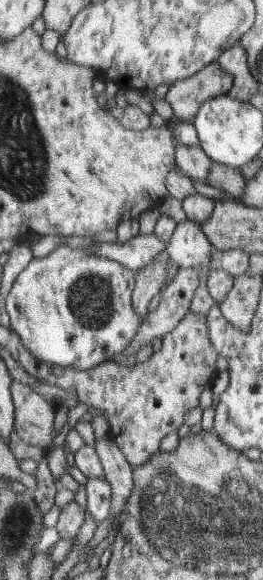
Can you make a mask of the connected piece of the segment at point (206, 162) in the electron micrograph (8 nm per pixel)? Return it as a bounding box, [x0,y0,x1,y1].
[175,143,213,184]

